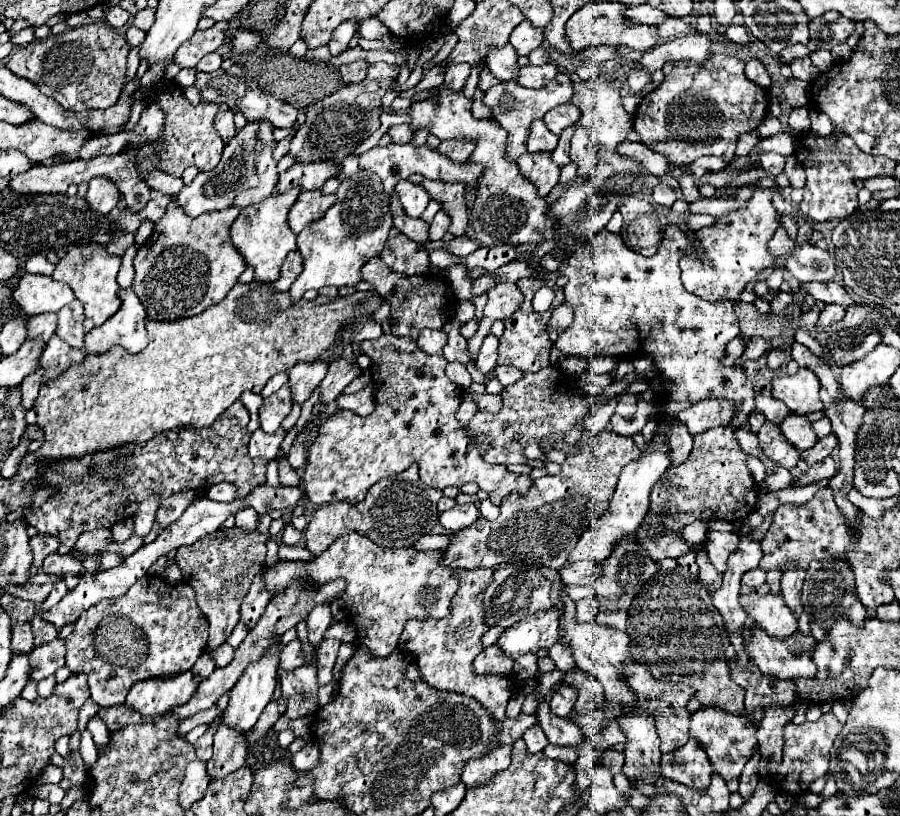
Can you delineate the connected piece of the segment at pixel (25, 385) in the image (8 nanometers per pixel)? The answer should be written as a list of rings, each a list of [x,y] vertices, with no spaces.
[[[39,369],[31,377],[27,377],[27,379],[21,381],[21,385],[19,385],[19,391],[23,395],[21,407],[25,407],[25,409],[33,407],[33,401],[35,401],[37,393],[39,393],[39,385],[41,385],[41,371]]]

